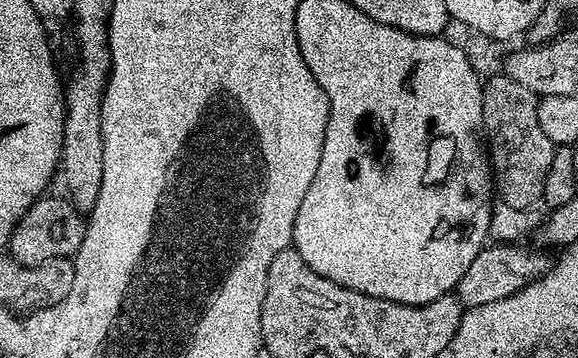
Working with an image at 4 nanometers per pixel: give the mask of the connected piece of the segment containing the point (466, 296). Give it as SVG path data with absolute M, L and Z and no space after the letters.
M488 243L478 251L474 263L466 267L466 275L456 285L454 296L460 300L461 306L473 309L486 303L498 303L498 299L506 299L518 291L522 291L530 283L547 273L550 268L550 257L539 248L523 249L520 243Z

